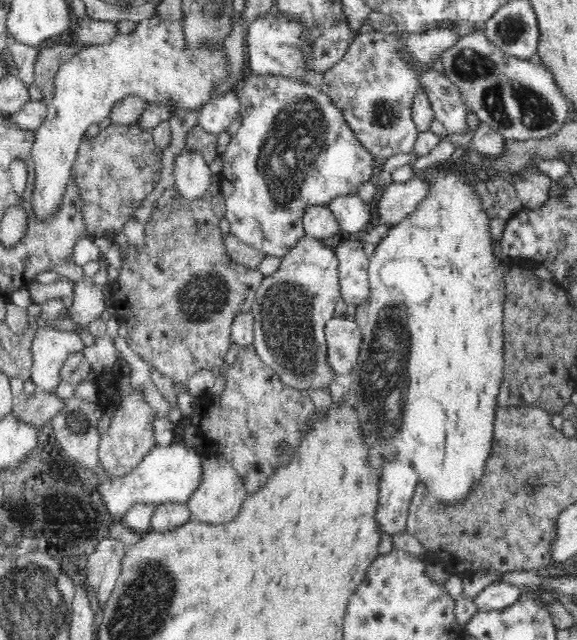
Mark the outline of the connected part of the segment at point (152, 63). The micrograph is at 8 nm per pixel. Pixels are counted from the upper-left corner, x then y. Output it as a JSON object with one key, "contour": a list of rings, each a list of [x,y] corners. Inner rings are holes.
{"contour":[[[157,16],[137,22],[130,35],[117,35],[104,44],[80,46],[79,50],[66,61],[59,63],[54,75],[54,98],[47,103],[47,114],[42,125],[35,131],[32,159],[35,165],[35,186],[33,191],[33,210],[37,217],[48,217],[56,213],[60,197],[66,189],[68,177],[73,171],[78,146],[92,123],[99,123],[108,117],[112,106],[128,96],[142,98],[150,106],[174,106],[176,110],[198,110],[216,97],[217,89],[229,76],[227,51],[218,40],[205,40],[198,47],[186,44],[185,19],[162,20]]]}

